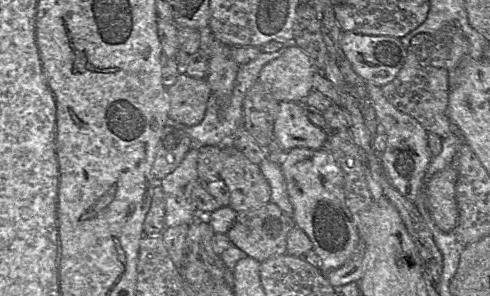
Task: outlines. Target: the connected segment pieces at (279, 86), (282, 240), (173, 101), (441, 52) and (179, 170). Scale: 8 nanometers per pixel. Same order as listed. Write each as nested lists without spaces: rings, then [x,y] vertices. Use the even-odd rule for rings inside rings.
[[[291,43],[285,46],[279,58],[262,68],[258,81],[278,102],[301,103],[313,91],[313,77],[317,71],[318,69],[308,55],[300,47]]]
[[[268,202],[260,208],[237,213],[227,236],[234,246],[261,263],[268,258],[286,253],[287,235],[295,226],[292,217],[283,212],[275,203]]]
[[[180,73],[168,91],[169,117],[185,126],[198,125],[205,117],[207,104],[212,94],[205,79]]]
[[[442,28],[433,34],[415,36],[407,49],[405,63],[395,79],[381,87],[386,100],[400,112],[420,123],[428,132],[442,139],[452,135],[450,119],[447,116],[449,82],[447,59],[450,55],[453,30]]]
[[[193,146],[180,165],[159,183],[165,197],[165,226],[190,224],[198,213],[192,198],[192,189],[199,181],[199,147]]]

